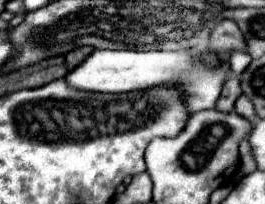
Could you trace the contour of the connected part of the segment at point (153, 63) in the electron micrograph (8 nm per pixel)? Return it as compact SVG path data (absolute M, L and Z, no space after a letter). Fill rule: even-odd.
M93 50L77 68L73 68L63 80L67 86L85 92L131 92L157 84L175 84L185 92L185 104L189 114L201 110L213 110L221 94L221 86L229 72L229 64L219 68L205 68L195 62L191 50L177 52L133 52L133 50Z

